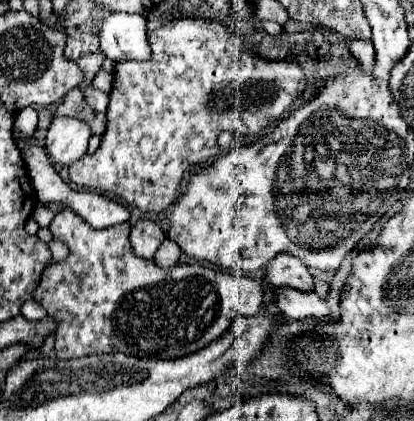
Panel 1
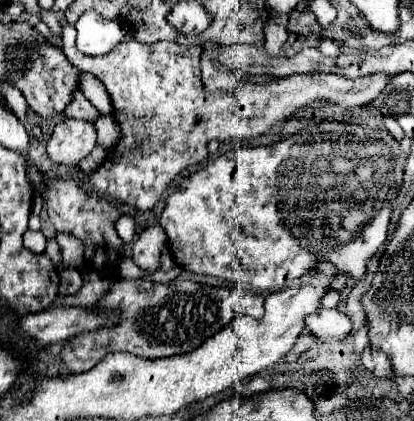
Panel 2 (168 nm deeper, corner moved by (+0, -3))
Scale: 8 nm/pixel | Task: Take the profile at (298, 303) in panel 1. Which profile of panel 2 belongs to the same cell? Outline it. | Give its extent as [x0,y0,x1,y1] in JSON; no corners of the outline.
[306,308,352,342]

